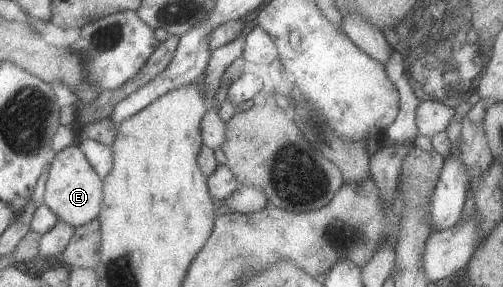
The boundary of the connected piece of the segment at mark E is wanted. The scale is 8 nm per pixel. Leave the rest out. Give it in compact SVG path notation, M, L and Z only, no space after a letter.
M80 144L71 145L51 160L45 204L63 221L74 228L92 223L101 216L105 200L104 179L92 167Z

